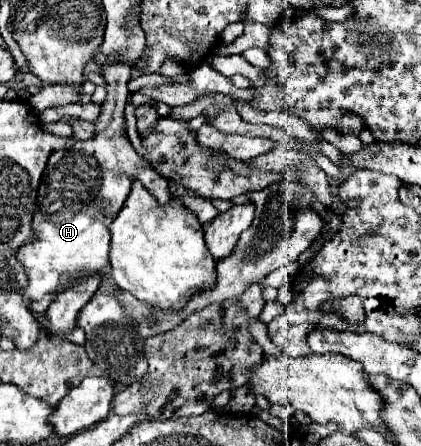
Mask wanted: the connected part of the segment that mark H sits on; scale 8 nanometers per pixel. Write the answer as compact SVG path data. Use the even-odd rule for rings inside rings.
M122 63L104 65L108 97L102 103L102 113L96 123L96 137L88 141L70 141L72 145L54 151L48 159L32 219L36 239L20 247L16 255L28 271L30 283L24 289L24 297L30 301L38 301L48 293L58 295L64 291L66 285L62 283L62 275L70 275L74 279L106 275L110 267L108 227L128 199L132 181L142 181L160 205L166 205L172 199L168 181L148 167L148 161L132 149L128 137L124 135L124 107L128 97L126 83L130 81L130 69L130 65Z

